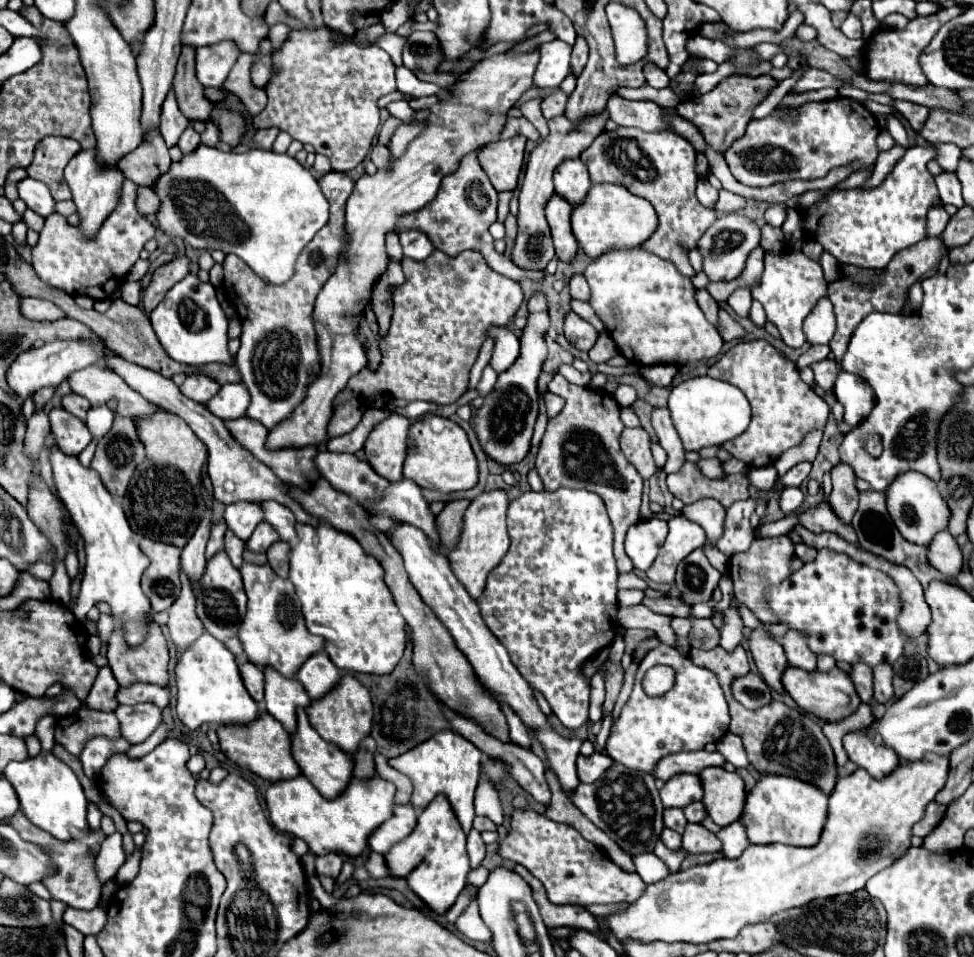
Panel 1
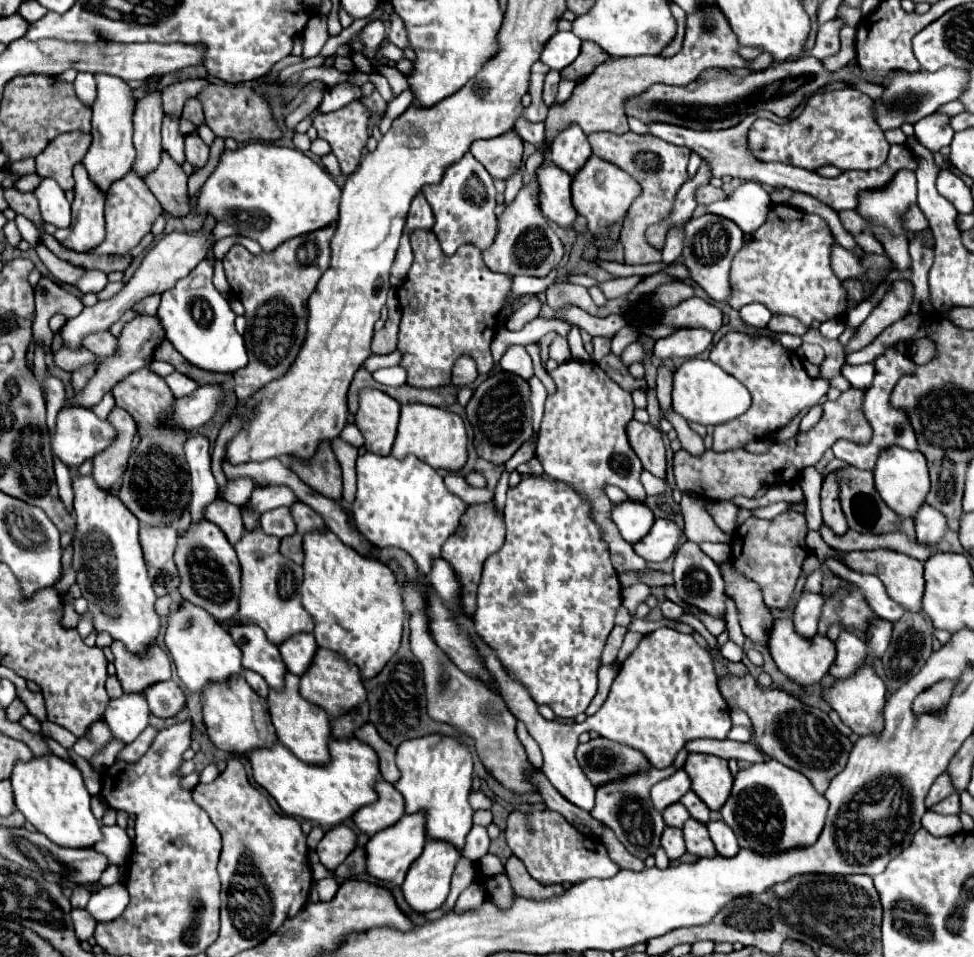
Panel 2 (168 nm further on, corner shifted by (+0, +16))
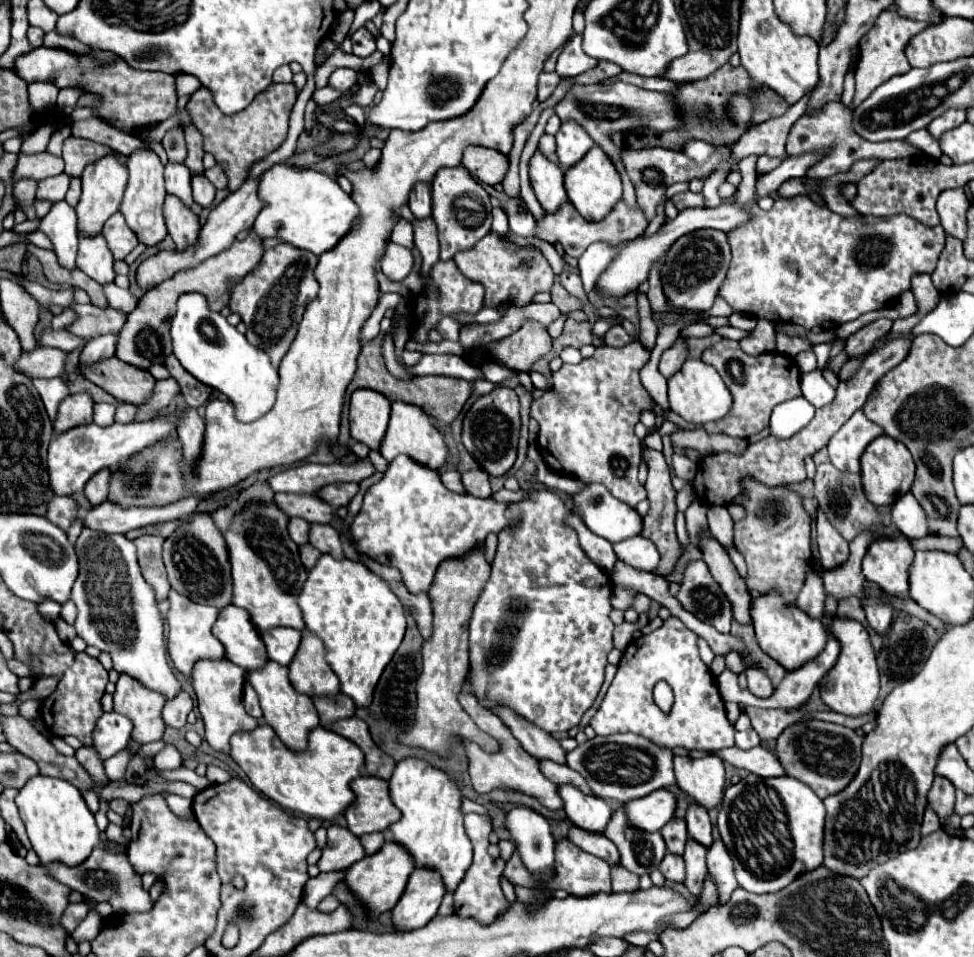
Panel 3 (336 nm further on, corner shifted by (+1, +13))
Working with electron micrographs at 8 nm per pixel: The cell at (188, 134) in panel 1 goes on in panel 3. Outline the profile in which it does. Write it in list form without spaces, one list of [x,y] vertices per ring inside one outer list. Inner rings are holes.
[[[192,177],[192,189],[194,189],[194,201],[200,205],[200,207],[212,207],[212,201],[214,201],[214,185],[204,177]]]

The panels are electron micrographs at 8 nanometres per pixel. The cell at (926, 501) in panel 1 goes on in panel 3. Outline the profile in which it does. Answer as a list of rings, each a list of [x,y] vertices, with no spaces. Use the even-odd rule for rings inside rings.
[[[882,435],[872,439],[872,443],[866,447],[862,459],[860,459],[862,467],[860,467],[860,475],[862,475],[862,487],[864,493],[868,497],[870,503],[874,505],[892,505],[892,501],[896,501],[900,495],[908,493],[912,483],[914,483],[914,461],[910,451],[904,447],[904,443]]]

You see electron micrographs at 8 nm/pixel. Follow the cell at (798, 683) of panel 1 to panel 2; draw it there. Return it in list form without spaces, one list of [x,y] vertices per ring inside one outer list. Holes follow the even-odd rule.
[[[791,618],[775,620],[773,632],[771,632],[771,638],[769,638],[769,652],[771,652],[777,668],[779,668],[789,680],[793,680],[793,682],[799,684],[799,686],[819,684],[821,678],[823,678],[823,676],[829,672],[829,668],[833,666],[835,656],[837,656],[835,644],[833,644],[827,636],[819,636],[819,634],[817,634],[817,636],[813,636],[813,640],[805,640],[805,638],[801,638],[799,634],[795,634]]]

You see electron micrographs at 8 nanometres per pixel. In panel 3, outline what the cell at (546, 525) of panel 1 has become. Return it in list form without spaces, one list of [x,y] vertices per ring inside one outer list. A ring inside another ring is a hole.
[[[530,491],[530,499],[522,501],[522,503],[514,503],[508,511],[510,517],[520,517],[520,527],[512,529],[512,531],[504,531],[498,535],[498,551],[496,551],[496,559],[492,563],[492,577],[486,583],[478,603],[474,605],[474,613],[470,617],[470,675],[468,675],[468,689],[470,693],[478,699],[478,703],[484,709],[494,709],[494,707],[510,707],[516,715],[528,719],[530,723],[534,723],[536,727],[540,727],[546,733],[558,733],[558,731],[570,731],[572,727],[580,725],[582,715],[592,707],[594,699],[598,697],[598,691],[604,683],[604,667],[606,667],[606,657],[612,651],[612,631],[614,631],[614,623],[608,619],[612,607],[610,607],[610,593],[612,593],[612,579],[600,569],[596,567],[580,549],[578,545],[578,537],[576,531],[572,531],[570,527],[564,525],[564,519],[568,517],[570,509],[564,505],[564,501],[560,499],[558,493],[554,491]]]

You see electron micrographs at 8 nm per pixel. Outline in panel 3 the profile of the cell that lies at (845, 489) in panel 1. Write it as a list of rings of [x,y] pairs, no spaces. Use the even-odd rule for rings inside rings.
[[[818,511],[816,529],[818,529],[818,547],[820,547],[820,559],[822,559],[824,571],[832,571],[832,567],[846,563],[848,541],[844,541],[842,535],[828,523],[822,511]]]

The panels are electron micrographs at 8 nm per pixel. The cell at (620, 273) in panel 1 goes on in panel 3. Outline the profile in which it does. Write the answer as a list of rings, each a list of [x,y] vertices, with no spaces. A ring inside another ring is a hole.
[[[734,313],[734,315],[730,317],[730,323],[732,323],[732,327],[746,329],[746,331],[754,331],[754,327],[756,327],[756,319],[754,319],[754,317],[740,315],[740,313]]]

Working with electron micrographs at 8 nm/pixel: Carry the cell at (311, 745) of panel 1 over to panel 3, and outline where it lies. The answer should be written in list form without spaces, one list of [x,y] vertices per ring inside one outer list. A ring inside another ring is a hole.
[[[268,661],[266,667],[260,667],[260,671],[250,671],[248,673],[248,683],[254,687],[254,691],[260,697],[260,707],[264,711],[264,721],[276,731],[276,735],[286,743],[288,749],[300,751],[308,743],[308,731],[312,731],[320,719],[318,713],[312,705],[312,699],[308,695],[296,693],[288,679],[288,667],[278,665],[276,661]]]

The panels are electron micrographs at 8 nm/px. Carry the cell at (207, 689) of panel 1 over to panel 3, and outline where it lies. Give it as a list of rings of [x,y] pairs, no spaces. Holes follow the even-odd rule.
[[[178,591],[168,593],[170,609],[168,609],[168,653],[174,661],[174,667],[190,677],[192,667],[198,659],[224,659],[224,645],[212,635],[212,625],[218,619],[218,609],[208,605],[192,603],[188,597]]]

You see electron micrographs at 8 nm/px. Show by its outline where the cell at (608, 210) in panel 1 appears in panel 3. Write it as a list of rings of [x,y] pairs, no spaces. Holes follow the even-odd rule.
[[[596,145],[580,159],[580,163],[576,163],[574,167],[570,167],[564,173],[564,185],[566,185],[566,193],[568,193],[568,199],[572,201],[572,205],[588,221],[604,219],[608,215],[608,211],[612,211],[612,207],[622,199],[620,175],[616,171],[616,167],[612,165],[612,161],[608,159],[608,155]]]

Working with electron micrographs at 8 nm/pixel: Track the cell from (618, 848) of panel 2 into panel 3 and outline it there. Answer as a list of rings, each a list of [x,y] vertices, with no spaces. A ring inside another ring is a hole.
[[[622,865],[612,867],[612,891],[614,893],[634,893],[638,891],[638,877],[630,875]]]

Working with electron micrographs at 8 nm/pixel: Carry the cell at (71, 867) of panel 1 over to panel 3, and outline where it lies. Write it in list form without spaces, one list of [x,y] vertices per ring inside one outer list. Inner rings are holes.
[[[72,903],[72,905],[64,911],[64,915],[62,915],[62,919],[60,919],[60,925],[66,929],[66,933],[72,933],[72,931],[78,927],[78,923],[84,919],[84,915],[86,915],[88,911],[90,911],[90,909],[88,909],[86,903]]]

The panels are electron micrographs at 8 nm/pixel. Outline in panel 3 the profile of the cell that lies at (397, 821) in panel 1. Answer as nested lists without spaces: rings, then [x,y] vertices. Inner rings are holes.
[[[364,775],[352,783],[352,791],[356,791],[356,803],[354,809],[348,807],[348,811],[344,811],[344,817],[354,835],[384,831],[400,819],[400,811],[390,801],[384,779]]]

